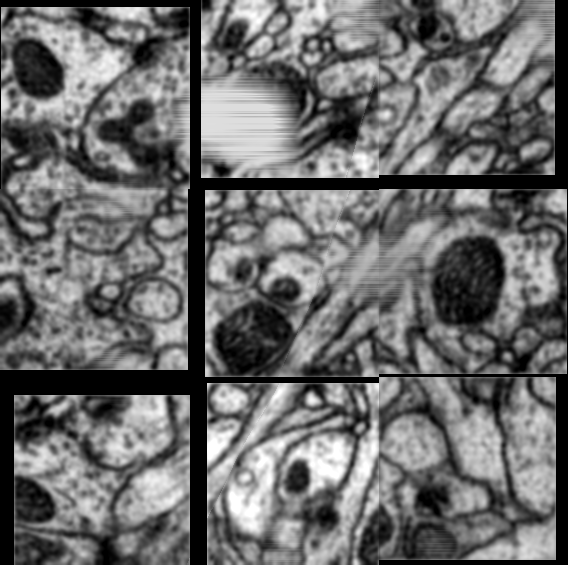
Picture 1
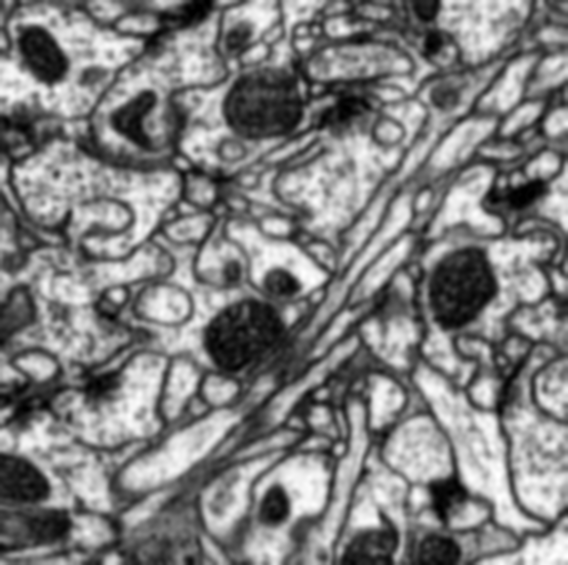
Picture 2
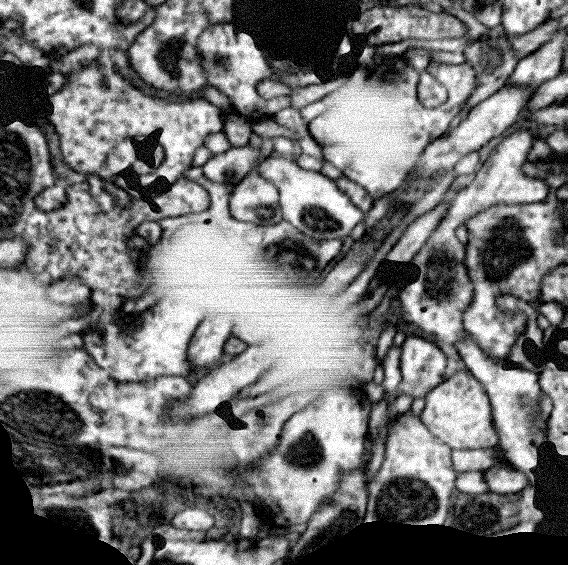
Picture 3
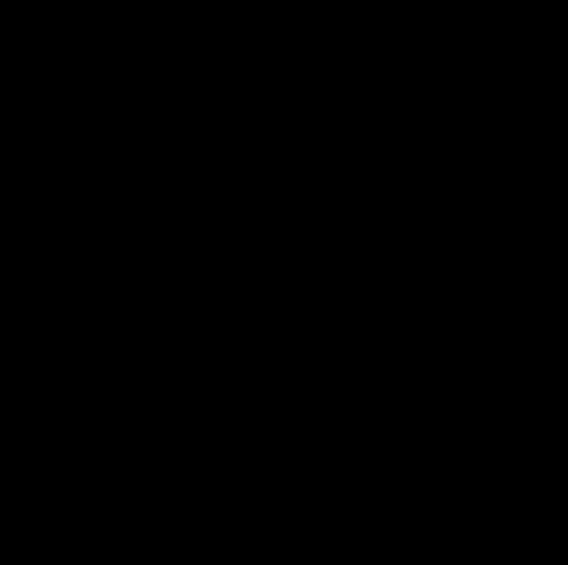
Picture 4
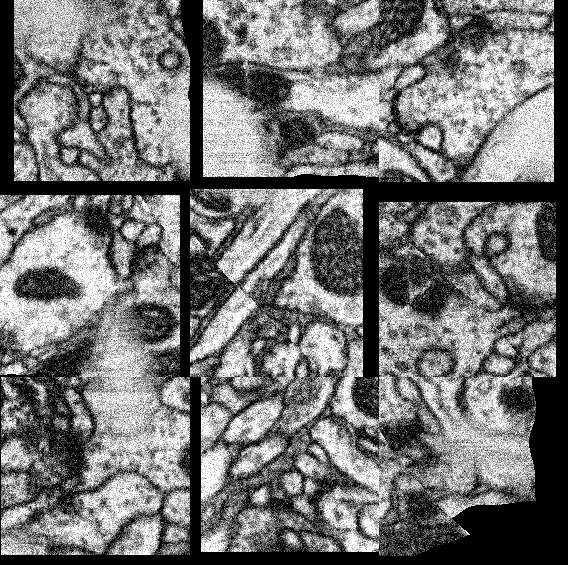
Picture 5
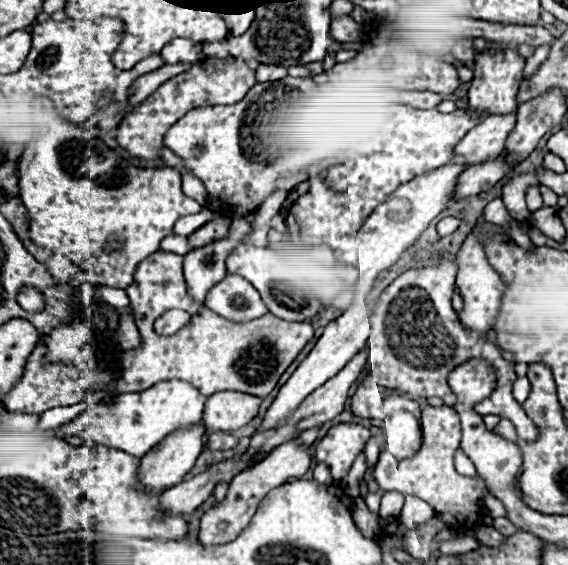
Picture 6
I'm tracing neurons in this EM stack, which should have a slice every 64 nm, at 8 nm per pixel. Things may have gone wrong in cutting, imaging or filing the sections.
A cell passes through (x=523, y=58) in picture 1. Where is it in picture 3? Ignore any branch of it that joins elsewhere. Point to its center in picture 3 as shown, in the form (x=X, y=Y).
(x=546, y=64)

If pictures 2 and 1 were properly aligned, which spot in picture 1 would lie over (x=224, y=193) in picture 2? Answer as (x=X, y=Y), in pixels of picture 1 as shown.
(x=231, y=198)

